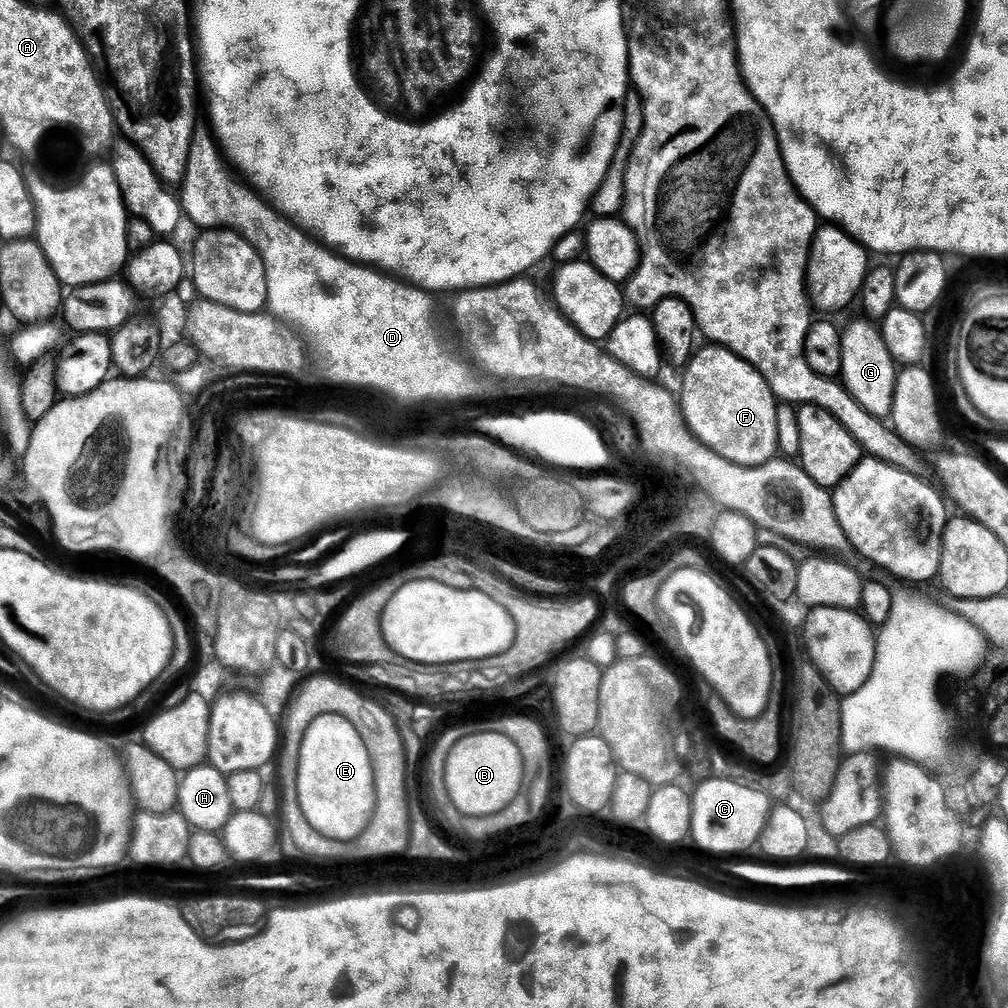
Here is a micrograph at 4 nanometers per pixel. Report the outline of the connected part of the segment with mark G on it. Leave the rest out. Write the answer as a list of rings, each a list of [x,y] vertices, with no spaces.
[[[871,319],[856,320],[853,324],[844,324],[842,328],[842,370],[840,376],[845,388],[850,394],[854,394],[857,402],[872,416],[888,418],[892,415],[894,406],[894,394],[896,393],[896,377],[898,375],[898,365],[896,359],[892,357],[892,351],[888,349],[888,342],[884,338],[883,331],[876,328]]]

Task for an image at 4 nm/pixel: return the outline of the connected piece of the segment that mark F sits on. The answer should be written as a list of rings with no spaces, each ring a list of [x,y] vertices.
[[[709,343],[707,347],[701,347],[682,372],[684,385],[680,388],[678,408],[682,413],[682,420],[684,416],[685,422],[688,423],[687,431],[701,444],[737,466],[753,468],[777,459],[780,451],[778,446],[778,401],[776,395],[770,390],[766,378],[762,378],[762,374],[754,365],[746,362],[728,348],[722,348],[714,343]]]

